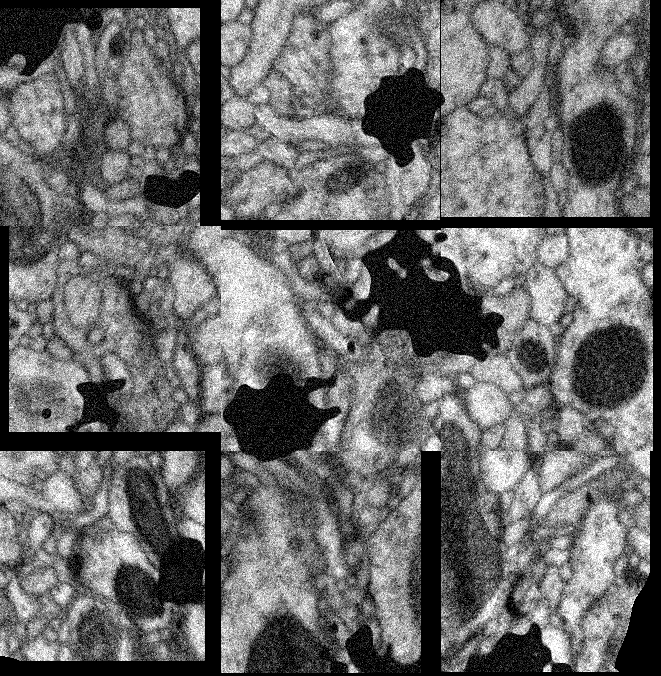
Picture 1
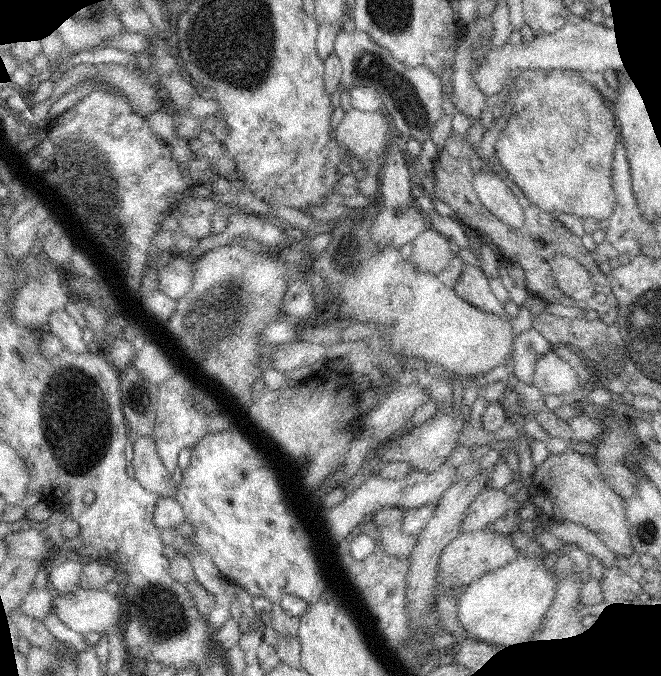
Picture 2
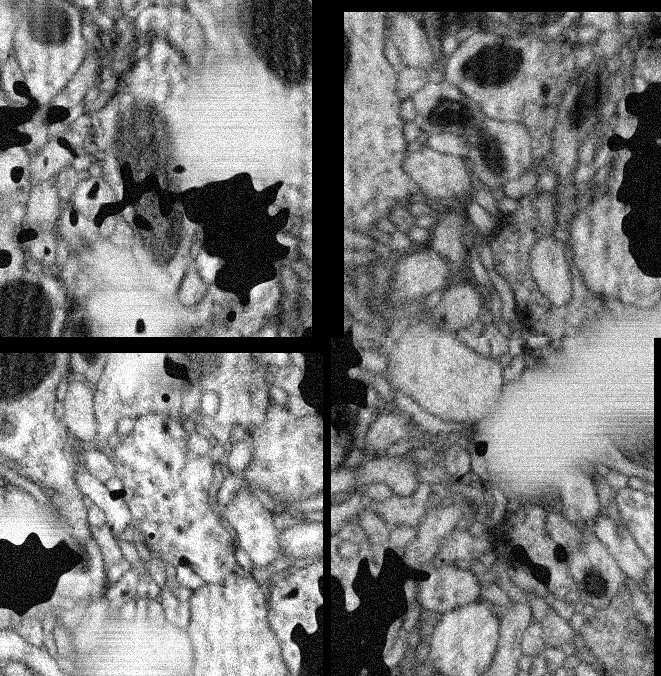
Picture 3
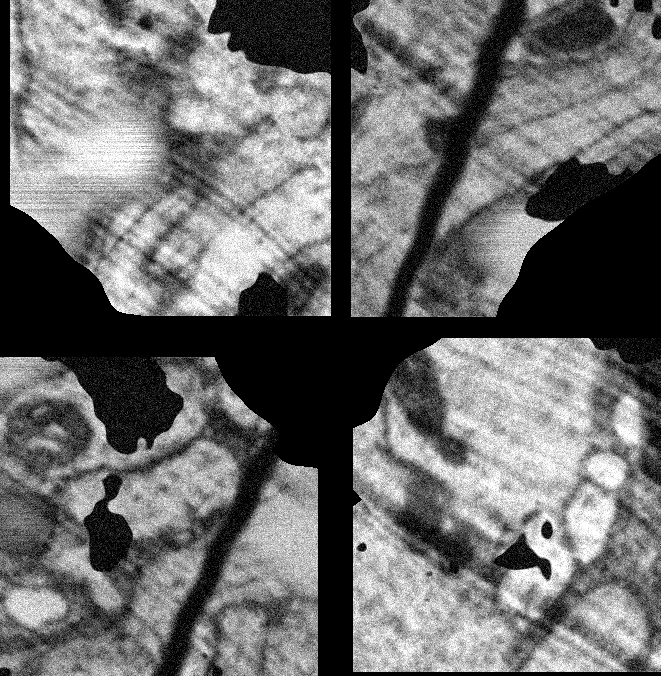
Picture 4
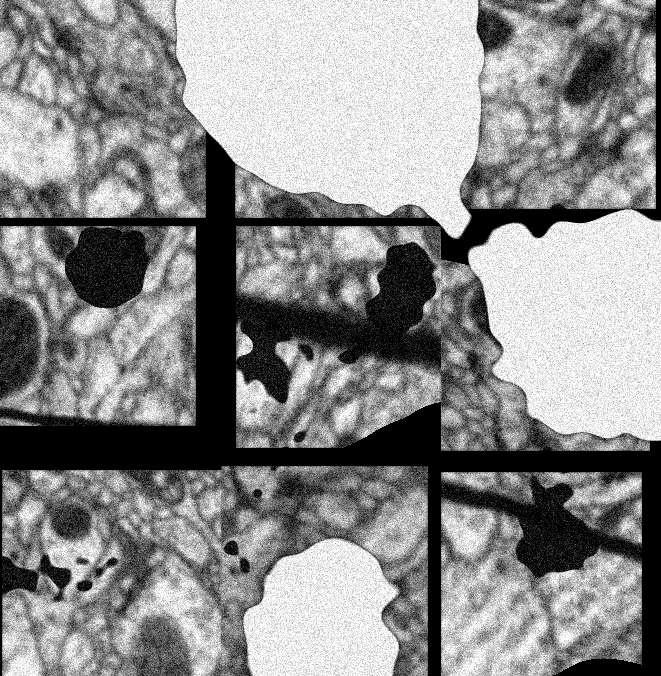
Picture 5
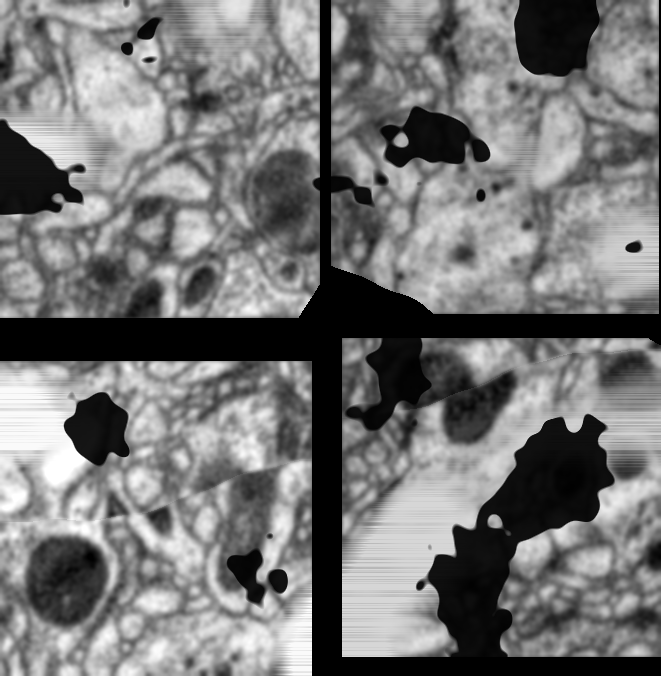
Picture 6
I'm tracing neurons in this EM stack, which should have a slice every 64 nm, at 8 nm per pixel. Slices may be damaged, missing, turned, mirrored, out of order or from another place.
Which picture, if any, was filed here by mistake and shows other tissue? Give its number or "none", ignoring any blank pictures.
4

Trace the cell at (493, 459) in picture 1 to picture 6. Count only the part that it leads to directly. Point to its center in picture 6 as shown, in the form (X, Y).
(145, 485)

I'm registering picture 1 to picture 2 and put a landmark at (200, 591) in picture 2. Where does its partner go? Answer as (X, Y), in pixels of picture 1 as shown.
(556, 153)

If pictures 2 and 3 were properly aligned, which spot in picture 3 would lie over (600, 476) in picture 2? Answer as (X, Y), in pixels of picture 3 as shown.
(557, 536)

